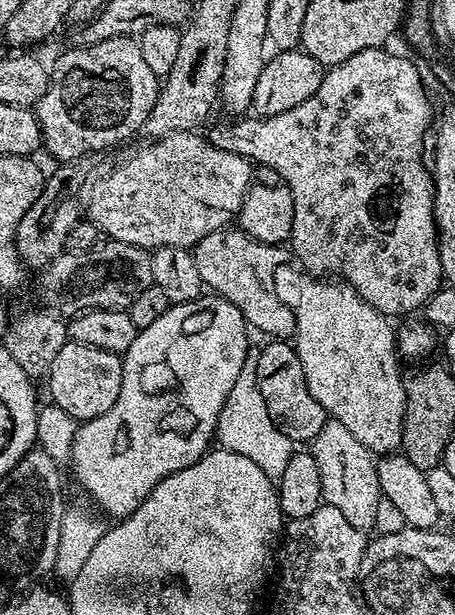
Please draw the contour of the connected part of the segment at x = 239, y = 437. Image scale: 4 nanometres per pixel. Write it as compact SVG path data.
M249 352L242 364L242 372L238 372L238 380L234 380L234 388L230 388L230 396L226 396L226 404L222 404L222 412L216 421L215 441L219 449L229 450L252 460L268 479L279 483L282 476L286 456L293 453L294 444L270 420L270 411L262 400L262 392L258 392L256 379L256 354Z

